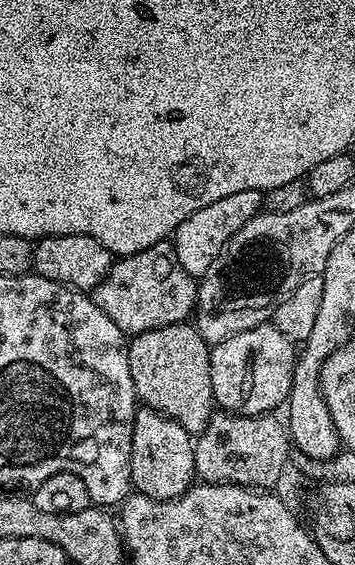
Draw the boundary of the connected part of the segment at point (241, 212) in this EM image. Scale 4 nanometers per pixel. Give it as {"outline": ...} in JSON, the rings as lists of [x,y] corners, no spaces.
{"outline":[[[262,190],[233,192],[233,196],[221,196],[221,200],[216,200],[205,208],[197,208],[197,212],[190,214],[173,235],[175,255],[181,268],[185,268],[185,272],[189,272],[196,280],[202,278],[209,264],[219,258],[219,253],[227,246],[228,240],[241,232],[241,228],[245,228],[245,224],[249,224],[249,220],[253,220],[264,209],[263,196]]]}

